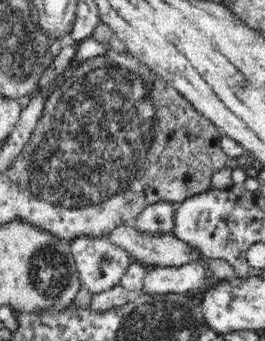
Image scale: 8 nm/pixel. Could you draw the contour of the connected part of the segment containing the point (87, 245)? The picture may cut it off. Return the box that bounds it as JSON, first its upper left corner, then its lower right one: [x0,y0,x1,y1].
[69,237,134,297]

